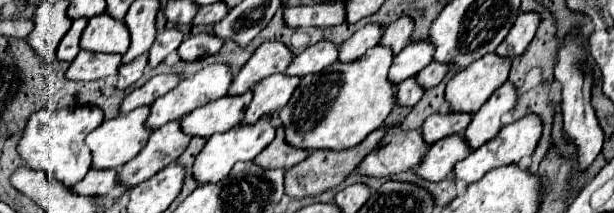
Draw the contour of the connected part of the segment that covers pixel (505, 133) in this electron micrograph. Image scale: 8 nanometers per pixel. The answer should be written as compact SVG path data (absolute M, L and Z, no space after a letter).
M525 116L519 122L511 122L507 126L503 126L503 130L499 130L497 138L491 138L489 142L485 142L479 150L473 150L465 160L459 162L459 166L455 166L455 174L453 180L455 182L465 182L465 184L473 184L477 180L481 180L489 170L493 168L501 168L501 166L509 166L509 164L517 164L523 156L531 156L537 142L541 138L541 120L537 116Z

